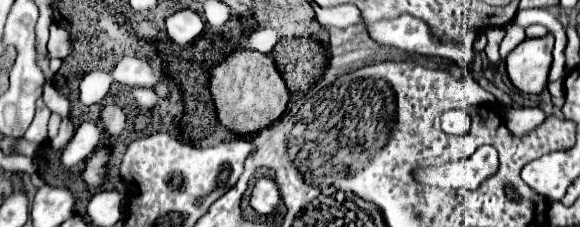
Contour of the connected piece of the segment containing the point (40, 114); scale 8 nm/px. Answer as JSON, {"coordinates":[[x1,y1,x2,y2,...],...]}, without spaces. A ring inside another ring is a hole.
{"coordinates":[[43,99,37,101,37,113,35,119,31,123,31,127,27,129,27,133,23,135,25,141,33,141,33,143,43,143,47,139,47,121,49,121,51,111,45,107]]}

